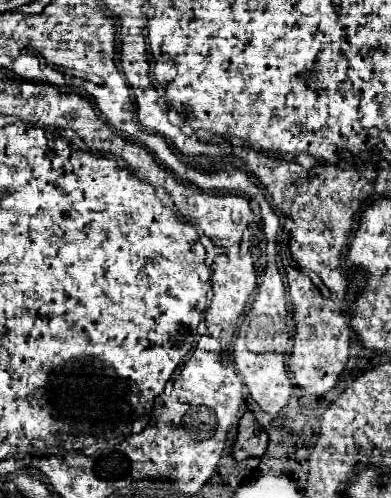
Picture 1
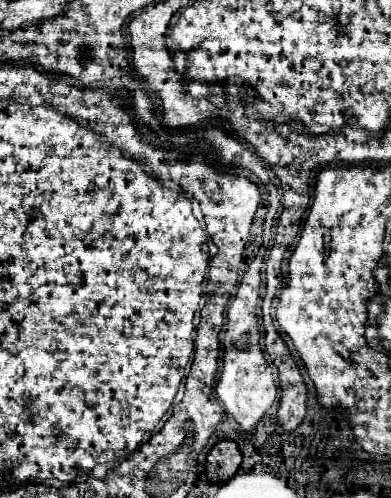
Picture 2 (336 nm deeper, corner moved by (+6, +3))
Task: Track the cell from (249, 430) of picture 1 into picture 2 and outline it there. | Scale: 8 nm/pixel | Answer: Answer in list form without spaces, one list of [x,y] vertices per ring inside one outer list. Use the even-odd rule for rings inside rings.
[[[232,439],[218,441],[206,459],[206,477],[216,481],[228,481],[240,467],[242,453],[238,449],[238,443]]]

